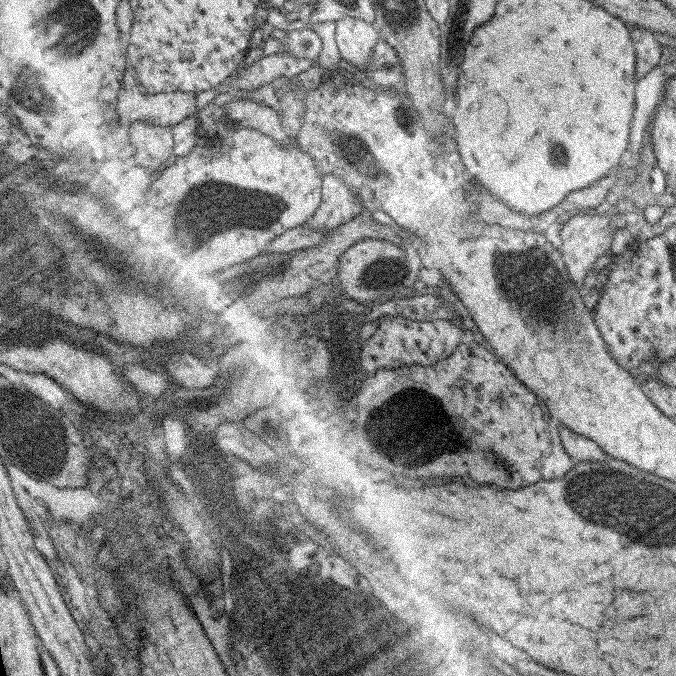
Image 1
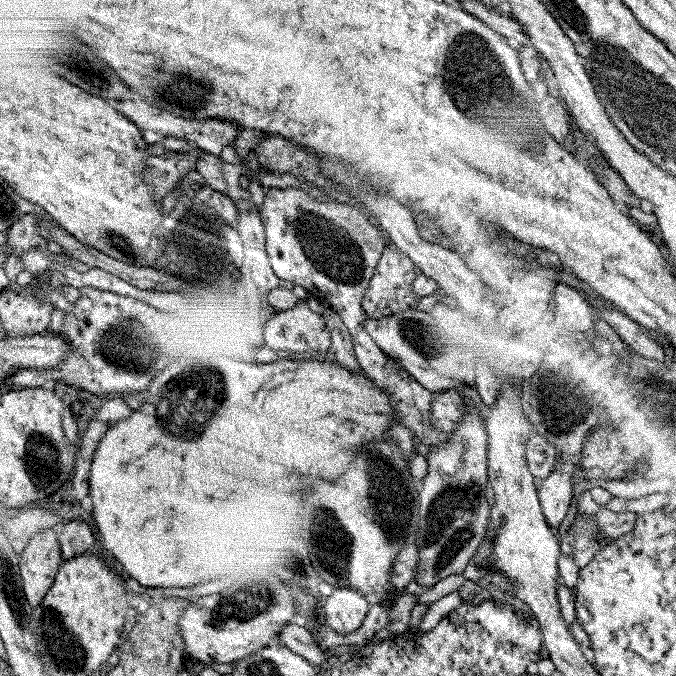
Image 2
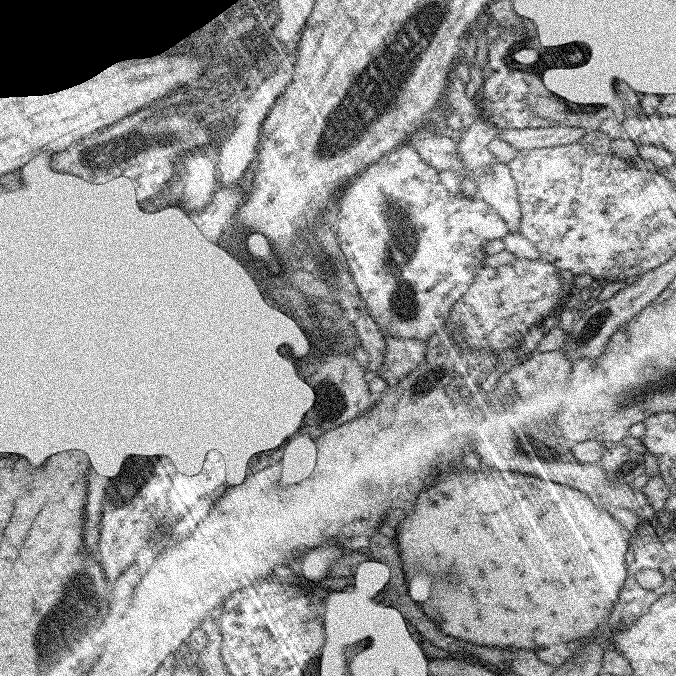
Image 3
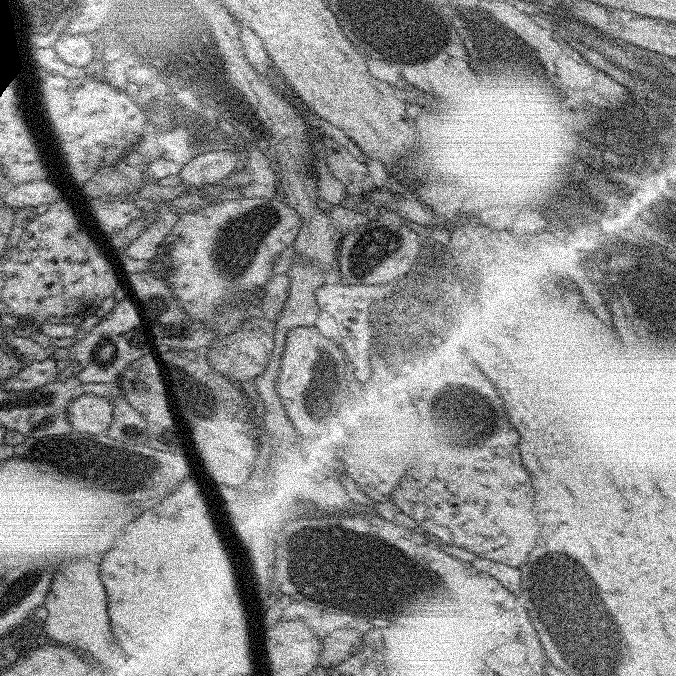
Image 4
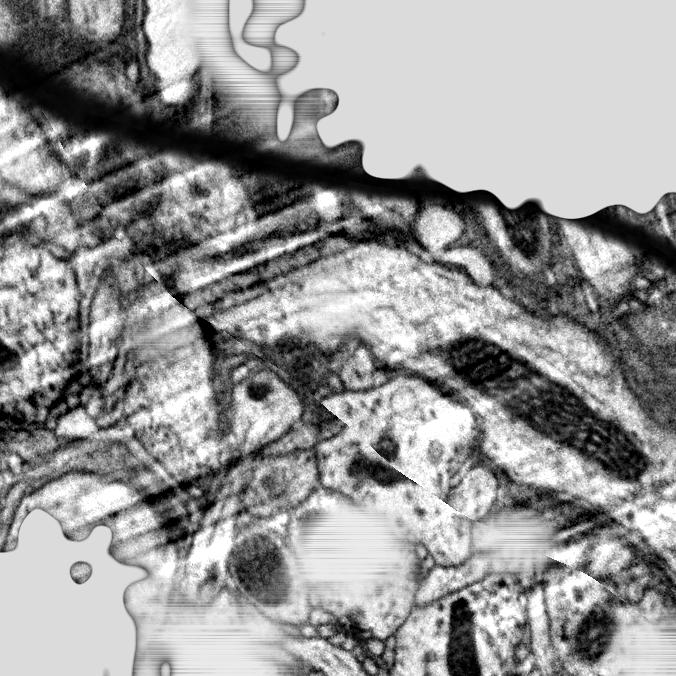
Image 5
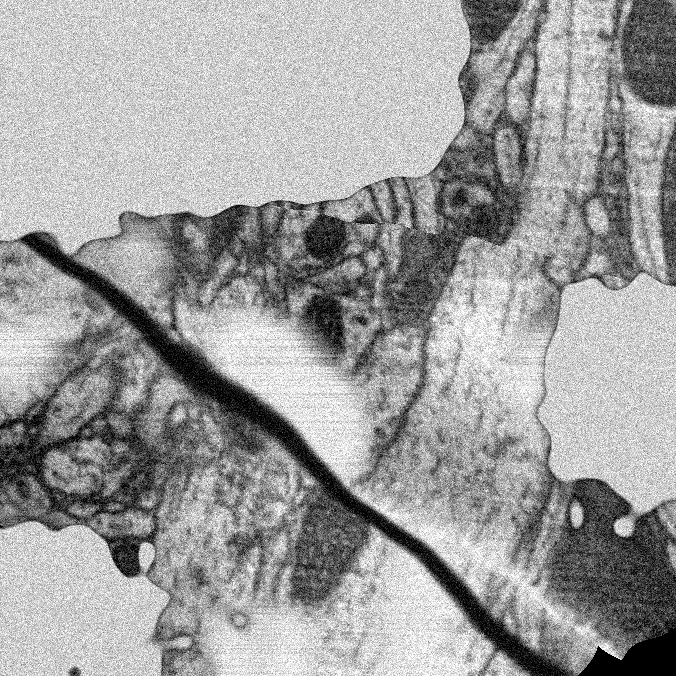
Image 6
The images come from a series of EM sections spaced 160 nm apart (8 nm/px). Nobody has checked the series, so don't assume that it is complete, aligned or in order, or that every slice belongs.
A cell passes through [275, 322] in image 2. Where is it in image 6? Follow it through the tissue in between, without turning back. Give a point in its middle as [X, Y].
[239, 304]

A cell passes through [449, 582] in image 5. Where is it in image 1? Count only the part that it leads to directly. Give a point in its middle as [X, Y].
[173, 109]

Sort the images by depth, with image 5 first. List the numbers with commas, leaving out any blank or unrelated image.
5, 3, 1, 4, 6, 2

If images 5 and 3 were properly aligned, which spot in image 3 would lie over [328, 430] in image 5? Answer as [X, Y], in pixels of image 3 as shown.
[377, 340]

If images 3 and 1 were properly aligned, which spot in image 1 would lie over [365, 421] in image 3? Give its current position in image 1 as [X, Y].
[416, 225]

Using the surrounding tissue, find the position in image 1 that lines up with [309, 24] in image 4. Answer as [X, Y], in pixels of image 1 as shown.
[12, 346]

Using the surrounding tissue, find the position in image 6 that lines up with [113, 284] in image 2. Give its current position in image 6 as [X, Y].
[155, 426]

